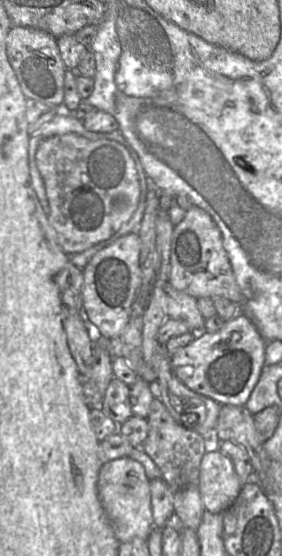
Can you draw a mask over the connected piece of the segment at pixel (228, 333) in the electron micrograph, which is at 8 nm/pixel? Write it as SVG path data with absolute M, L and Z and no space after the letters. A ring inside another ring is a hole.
M240 314L215 333L205 330L197 333L190 343L171 354L171 366L178 379L192 391L220 405L244 406L265 365L266 344L254 324Z

